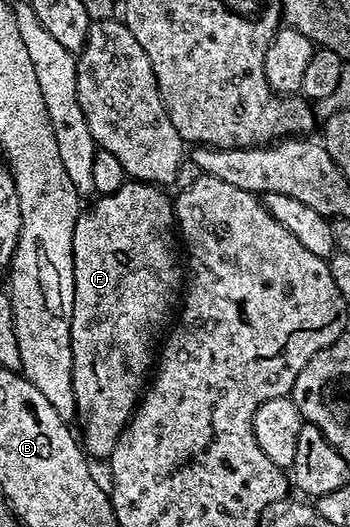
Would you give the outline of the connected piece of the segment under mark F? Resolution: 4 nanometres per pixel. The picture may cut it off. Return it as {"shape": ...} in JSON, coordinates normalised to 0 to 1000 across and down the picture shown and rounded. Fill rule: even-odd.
{"shape":[[[360,345],[329,366],[280,376],[269,393],[246,391],[223,408],[209,436],[214,571],[203,602],[203,670],[209,744],[220,763],[214,795],[231,801],[226,833],[237,854],[269,873],[309,873],[346,818],[377,795],[417,740],[454,645],[486,619],[523,560],[523,499],[511,490],[511,454],[500,444],[500,393],[486,372],[480,378],[469,366],[457,353],[431,347]]]}

